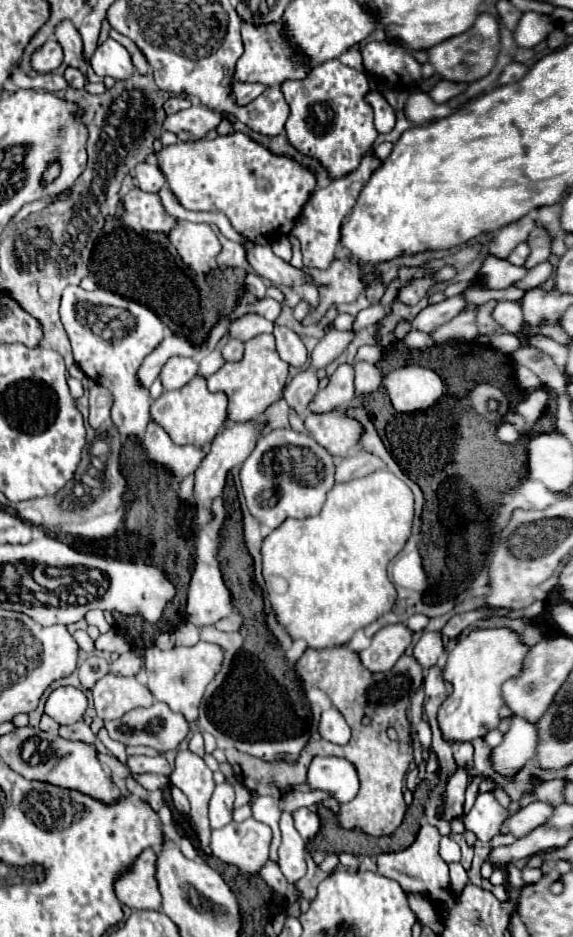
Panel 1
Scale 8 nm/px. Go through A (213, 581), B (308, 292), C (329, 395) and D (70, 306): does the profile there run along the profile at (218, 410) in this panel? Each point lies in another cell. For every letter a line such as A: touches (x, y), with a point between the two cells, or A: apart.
A: apart
B: apart
C: apart
D: touches (149, 411)

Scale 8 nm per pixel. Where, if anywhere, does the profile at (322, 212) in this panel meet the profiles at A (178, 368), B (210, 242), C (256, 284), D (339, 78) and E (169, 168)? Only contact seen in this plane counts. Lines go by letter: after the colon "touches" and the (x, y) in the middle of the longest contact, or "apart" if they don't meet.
A: apart
B: apart
C: apart
D: touches (354, 170)
E: touches (305, 203)

